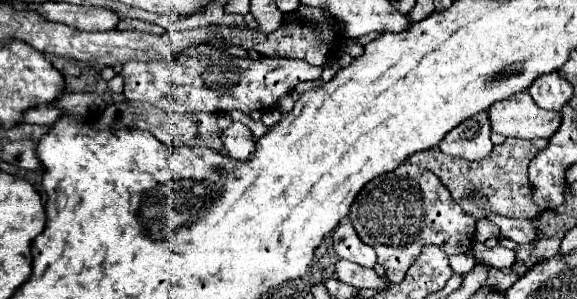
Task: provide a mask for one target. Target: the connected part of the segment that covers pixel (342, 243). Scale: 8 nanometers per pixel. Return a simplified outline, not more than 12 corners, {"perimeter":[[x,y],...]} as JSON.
{"perimeter":[[350,220],[334,230],[340,258],[364,268],[376,264],[376,252],[360,240]]}

